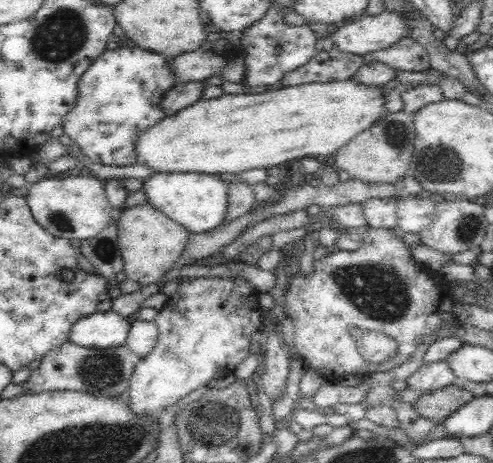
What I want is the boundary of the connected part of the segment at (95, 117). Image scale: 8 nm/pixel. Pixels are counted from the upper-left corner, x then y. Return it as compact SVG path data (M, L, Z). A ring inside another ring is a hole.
M119 45L115 49L105 49L78 82L79 97L75 107L63 118L64 139L81 150L80 155L90 159L91 163L112 167L138 164L136 142L140 140L142 132L166 118L166 111L160 108L161 98L176 83L178 82L171 67L171 59L160 53L144 50L137 45L134 48Z

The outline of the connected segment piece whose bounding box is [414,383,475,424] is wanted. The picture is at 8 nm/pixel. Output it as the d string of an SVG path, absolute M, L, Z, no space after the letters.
M456 383L449 384L444 388L424 393L424 396L414 404L414 409L420 416L438 424L474 398L472 392L458 387Z

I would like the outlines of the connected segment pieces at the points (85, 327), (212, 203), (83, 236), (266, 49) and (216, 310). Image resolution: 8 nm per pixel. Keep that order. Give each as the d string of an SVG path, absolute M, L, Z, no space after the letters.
M112 309L79 318L69 332L69 341L82 347L107 349L125 344L132 319Z
M159 172L146 178L143 188L150 205L191 233L200 234L217 228L224 220L229 202L228 186L224 180L212 174Z
M78 172L63 175L48 175L39 182L26 184L28 202L34 220L46 232L60 238L85 241L104 230L113 219L110 217L112 206L107 200L104 186L93 176L85 176Z
M276 2L271 3L267 13L251 27L246 27L240 35L241 50L244 52L245 77L241 83L245 92L254 86L268 86L280 82L291 70L306 64L316 54L316 34L306 24L288 26L284 23L286 9Z
M190 277L179 284L176 292L168 296L167 302L164 306L158 310L158 314L154 322L159 330L159 337L155 347L152 349L150 354L143 356L141 361L135 366L134 372L132 373L129 389L127 390L126 396L128 396L128 406L133 414L137 416L156 416L161 414L168 406L184 401L184 398L188 396L194 389L205 386L210 380L216 380L218 378L224 378L228 374L234 373L234 370L244 358L250 355L250 335L252 332L258 331L258 327L262 321L262 311L260 303L258 303L258 294L260 294L256 287L250 281L243 279L242 277Z

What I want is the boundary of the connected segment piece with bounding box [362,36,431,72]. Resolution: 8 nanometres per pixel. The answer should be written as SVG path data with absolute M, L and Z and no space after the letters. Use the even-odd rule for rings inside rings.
M411 36L402 37L400 41L384 50L362 54L364 63L378 61L396 70L420 72L431 68L428 51Z

